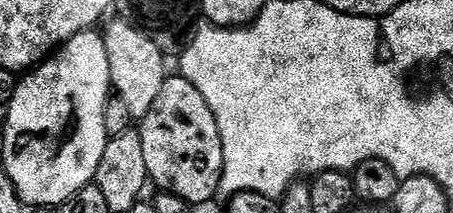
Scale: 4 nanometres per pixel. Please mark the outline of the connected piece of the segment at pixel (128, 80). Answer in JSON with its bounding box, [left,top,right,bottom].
[104,18,167,118]

